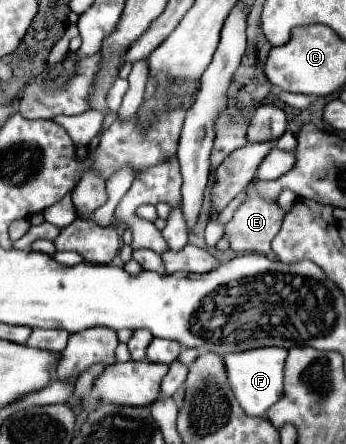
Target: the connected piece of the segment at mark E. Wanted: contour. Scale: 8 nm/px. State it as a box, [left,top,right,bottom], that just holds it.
[225,185,285,259]

